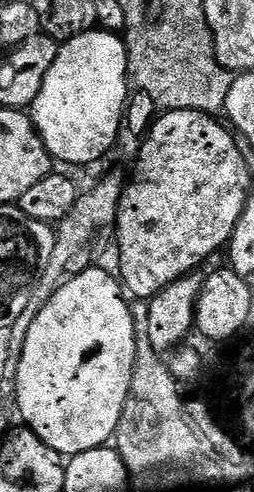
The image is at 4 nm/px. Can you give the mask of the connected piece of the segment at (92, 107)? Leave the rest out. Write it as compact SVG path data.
M92 30L60 47L29 115L56 161L91 164L115 144L128 107L127 50L114 32Z

